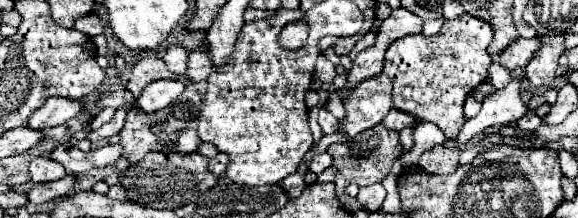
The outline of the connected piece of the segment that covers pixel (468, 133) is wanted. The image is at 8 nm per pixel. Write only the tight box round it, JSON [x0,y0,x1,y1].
[454,68,528,144]

